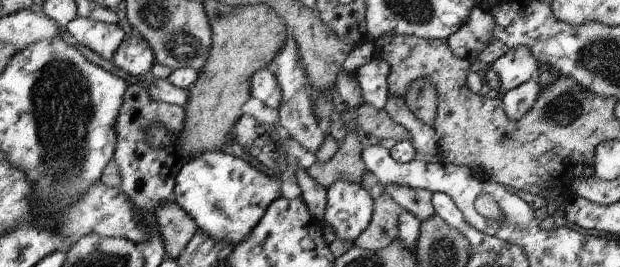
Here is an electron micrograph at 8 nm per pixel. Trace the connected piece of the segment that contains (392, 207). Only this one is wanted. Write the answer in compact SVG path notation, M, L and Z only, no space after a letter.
M365 171L361 185L374 201L371 223L354 241L353 245L366 251L385 249L398 237L398 219L405 211L378 181L375 175Z

